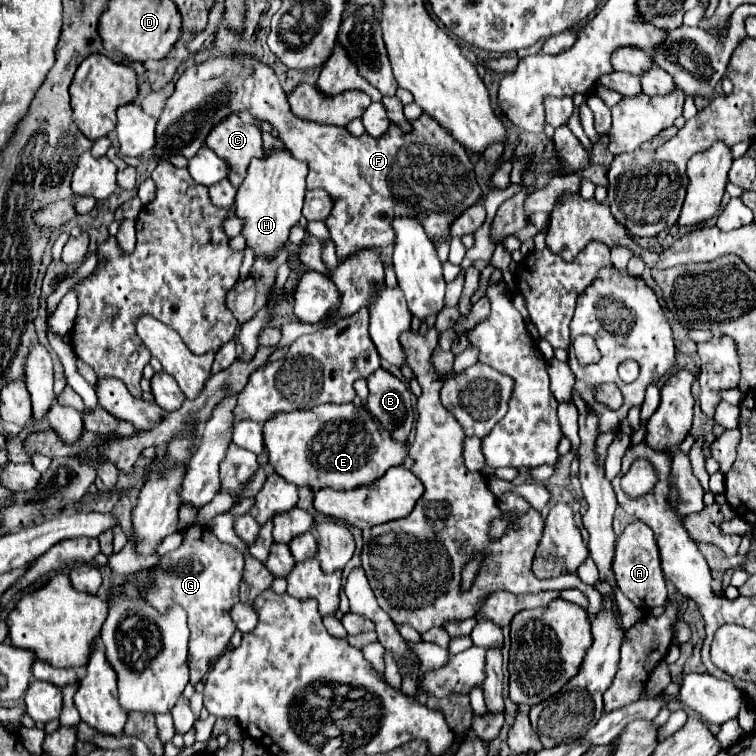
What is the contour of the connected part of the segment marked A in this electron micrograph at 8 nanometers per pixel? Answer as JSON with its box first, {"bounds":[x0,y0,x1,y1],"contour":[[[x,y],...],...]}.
{"bounds":[613,520,667,610],"contour":[[[635,520],[623,530],[623,534],[619,536],[619,542],[617,542],[617,556],[615,556],[615,562],[613,562],[613,570],[615,570],[615,576],[617,576],[619,590],[637,608],[647,610],[647,608],[665,604],[667,582],[665,582],[665,576],[663,576],[663,570],[661,570],[661,558],[659,558],[655,534],[647,524]]]}

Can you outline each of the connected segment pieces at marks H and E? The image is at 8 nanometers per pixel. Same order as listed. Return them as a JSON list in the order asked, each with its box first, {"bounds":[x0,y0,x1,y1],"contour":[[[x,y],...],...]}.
[{"bounds":[235,148,309,260],"contour":[[[287,148],[269,150],[261,160],[253,160],[253,164],[249,164],[247,176],[237,188],[235,216],[243,220],[241,236],[245,238],[247,248],[255,252],[255,258],[265,256],[267,260],[273,260],[279,250],[287,248],[285,244],[289,240],[289,232],[301,218],[307,172],[309,166],[293,158]]]},{"bounds":[263,404,407,492],"contour":[[[321,404],[311,410],[277,412],[273,420],[263,426],[263,440],[269,452],[269,464],[273,470],[295,486],[307,486],[313,492],[321,488],[351,490],[361,484],[369,484],[383,476],[391,466],[403,464],[407,446],[389,438],[389,432],[379,428],[379,422],[365,408],[355,408],[353,404]]]}]

